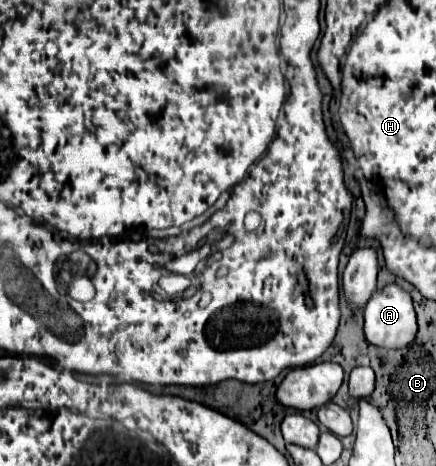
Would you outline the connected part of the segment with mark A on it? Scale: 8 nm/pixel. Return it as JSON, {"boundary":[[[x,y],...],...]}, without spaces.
{"boundary":[[[388,284],[382,292],[376,292],[372,300],[364,308],[364,334],[366,340],[374,346],[380,348],[390,348],[390,350],[400,350],[406,348],[418,332],[416,324],[416,312],[412,306],[412,298],[406,290],[402,290],[396,284]]]}

